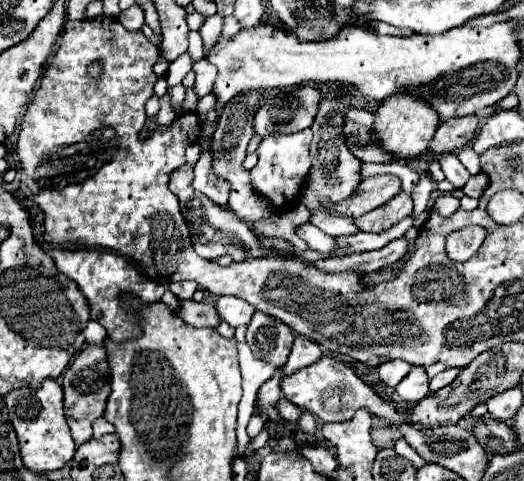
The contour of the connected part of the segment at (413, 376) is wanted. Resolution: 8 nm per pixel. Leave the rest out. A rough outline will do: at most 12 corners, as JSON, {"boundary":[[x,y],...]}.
{"boundary":[[413,367],[395,387],[403,401],[421,401],[429,395],[423,367]]}

